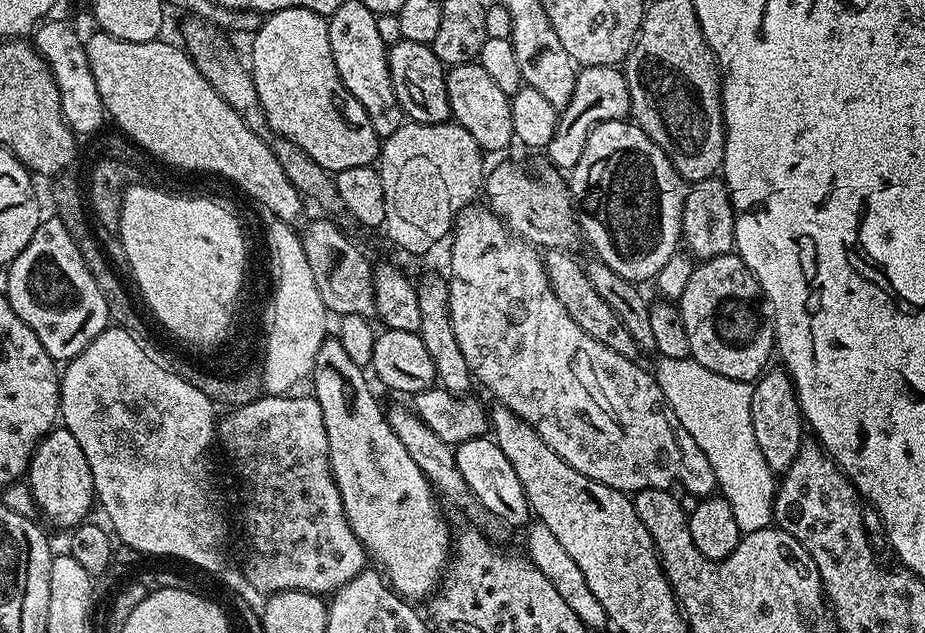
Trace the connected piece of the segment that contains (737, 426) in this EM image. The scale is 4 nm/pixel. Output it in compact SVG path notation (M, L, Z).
M691 358L657 359L654 375L662 394L666 394L666 402L670 402L670 410L678 414L678 422L686 426L686 434L698 442L698 450L706 454L706 462L710 462L710 470L714 470L716 487L719 495L730 502L730 510L734 510L734 522L738 522L741 533L757 532L773 523L772 501L776 498L777 477L766 466L766 458L762 458L762 450L758 450L758 441L754 439L754 422L750 422L750 398L752 384L747 380L726 378L722 374L714 374L714 370L706 370L698 361Z

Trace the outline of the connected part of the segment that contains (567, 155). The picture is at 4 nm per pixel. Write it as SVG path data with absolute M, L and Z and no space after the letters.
M611 64L581 67L576 74L574 94L570 102L559 109L558 126L546 149L548 160L552 163L549 165L556 170L571 170L578 166L578 158L582 158L582 150L586 150L586 138L590 138L592 131L602 122L625 119L631 110L630 90L619 67Z

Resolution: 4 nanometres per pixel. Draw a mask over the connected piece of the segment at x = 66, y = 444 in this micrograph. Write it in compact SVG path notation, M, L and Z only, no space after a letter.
M57 426L37 444L32 460L28 464L26 483L30 486L37 509L48 515L52 524L71 530L77 524L89 519L88 511L96 500L94 474L90 474L90 462L86 462L86 454L82 454L82 446L70 430Z

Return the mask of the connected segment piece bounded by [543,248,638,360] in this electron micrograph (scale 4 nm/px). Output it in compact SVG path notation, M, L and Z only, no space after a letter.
M558 248L547 249L543 253L543 257L544 269L548 271L550 278L550 286L554 290L554 294L558 294L558 302L562 302L562 306L566 306L566 314L570 314L570 318L574 318L574 322L578 322L578 326L582 326L582 330L586 330L586 334L590 334L590 338L602 342L602 346L610 346L610 350L614 350L614 354L622 354L622 358L627 360L636 360L638 349L634 338L630 338L630 330L626 330L626 326L622 326L618 314L614 314L614 310L610 310L610 306L606 306L602 294L598 294L598 290L594 290L594 286L590 286L590 278L582 264L580 268L579 262L572 257L572 254Z

